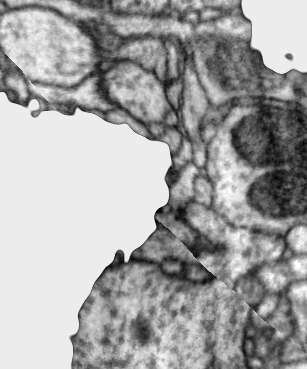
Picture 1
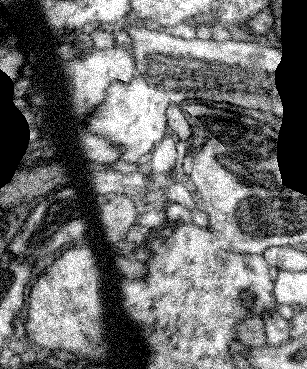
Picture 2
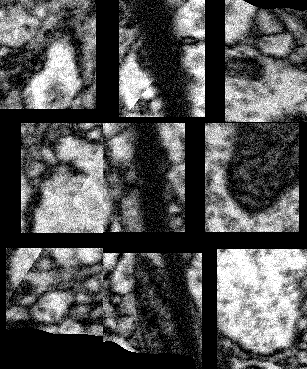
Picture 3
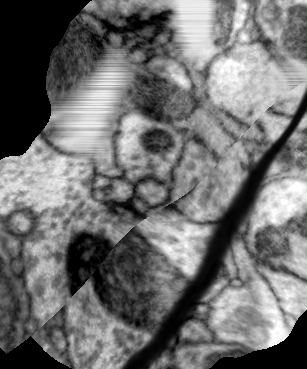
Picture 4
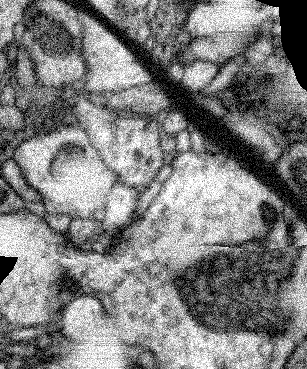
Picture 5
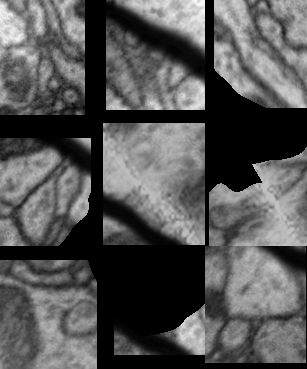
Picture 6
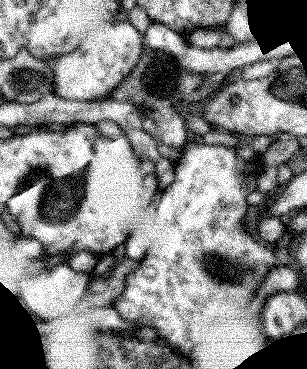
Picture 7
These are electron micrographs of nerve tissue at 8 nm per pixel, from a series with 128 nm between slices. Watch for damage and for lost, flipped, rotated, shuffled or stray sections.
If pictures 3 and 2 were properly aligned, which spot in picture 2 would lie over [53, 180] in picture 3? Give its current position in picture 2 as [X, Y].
[86, 45]

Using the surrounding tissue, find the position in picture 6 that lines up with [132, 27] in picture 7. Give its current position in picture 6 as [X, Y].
[253, 331]

